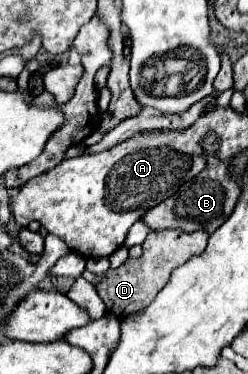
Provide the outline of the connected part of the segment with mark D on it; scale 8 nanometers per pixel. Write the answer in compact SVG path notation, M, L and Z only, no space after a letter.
M157 230L157 232L149 232L145 246L143 246L143 254L141 258L129 258L121 268L111 270L101 274L101 280L95 284L103 304L105 304L105 316L115 316L117 320L125 320L131 314L141 312L145 306L149 306L157 292L169 282L171 270L175 270L177 266L181 266L183 262L187 262L191 256L197 256L205 250L207 246L207 238L209 234L205 230L197 230L197 232L177 232L177 230Z

